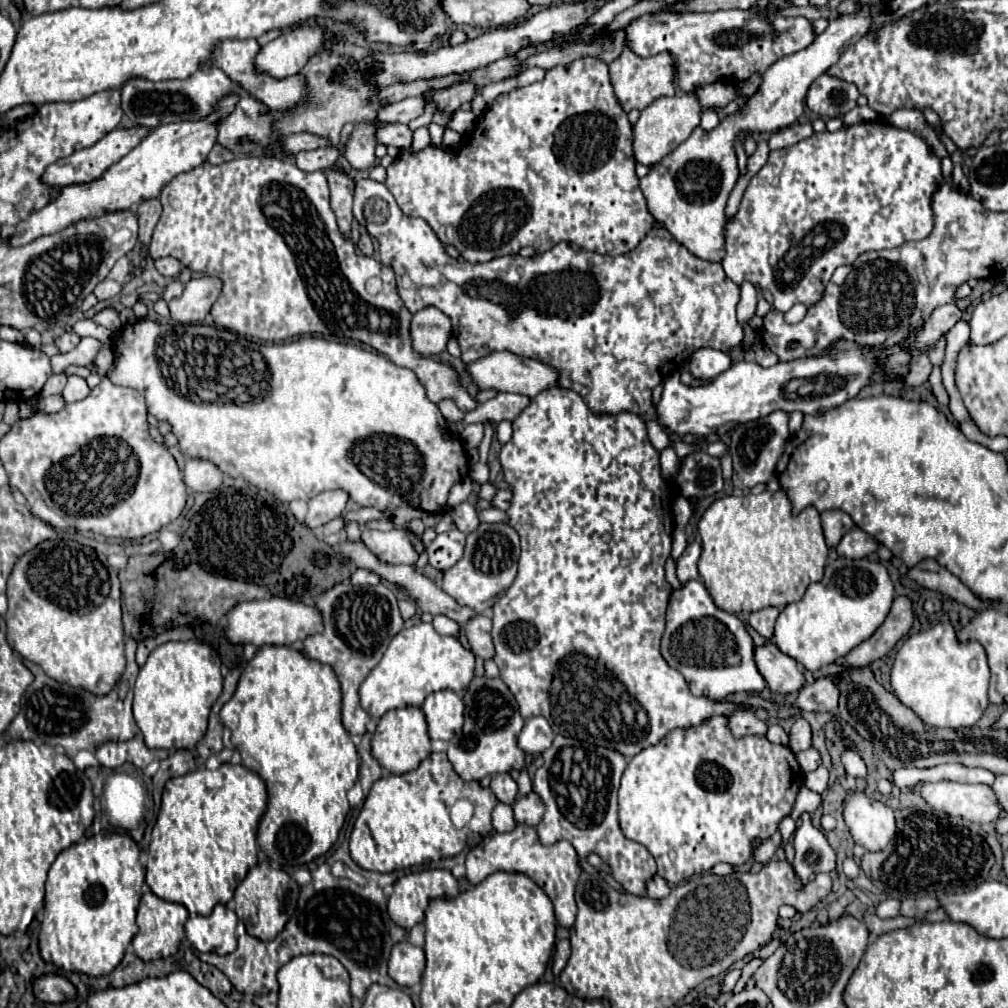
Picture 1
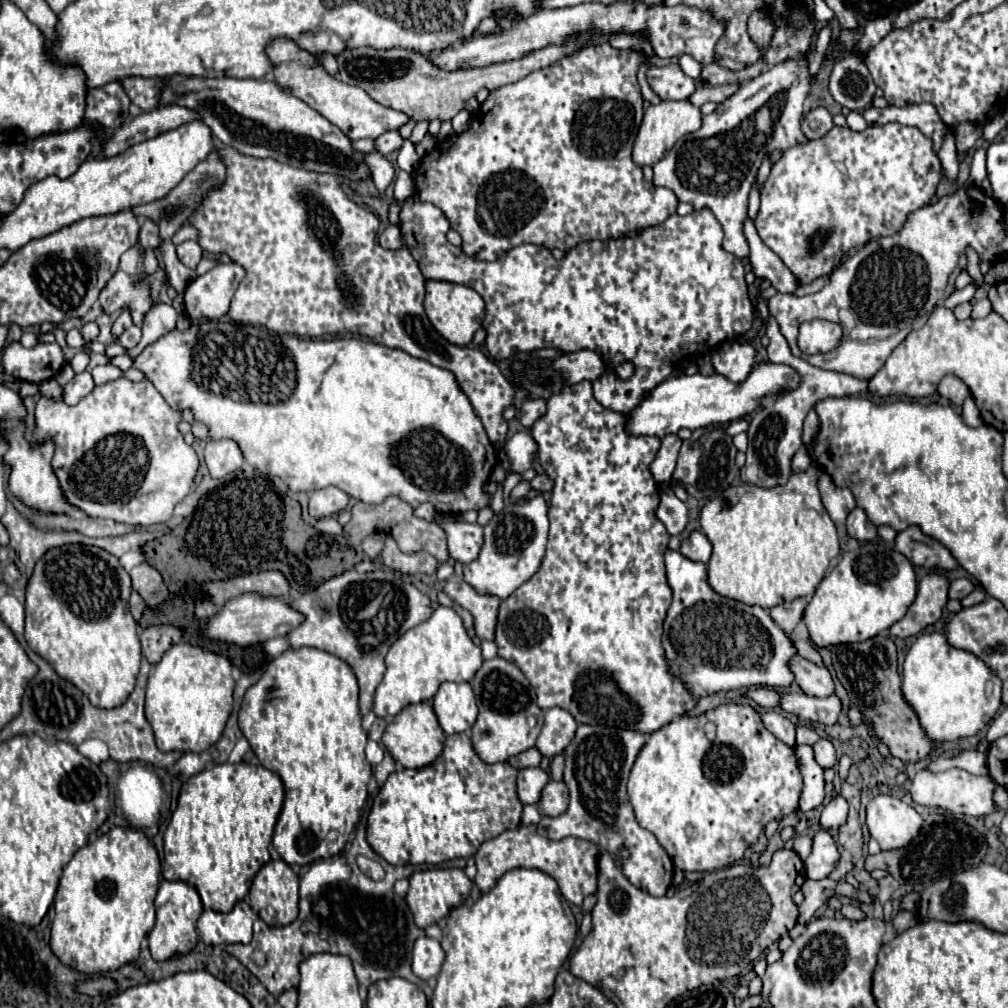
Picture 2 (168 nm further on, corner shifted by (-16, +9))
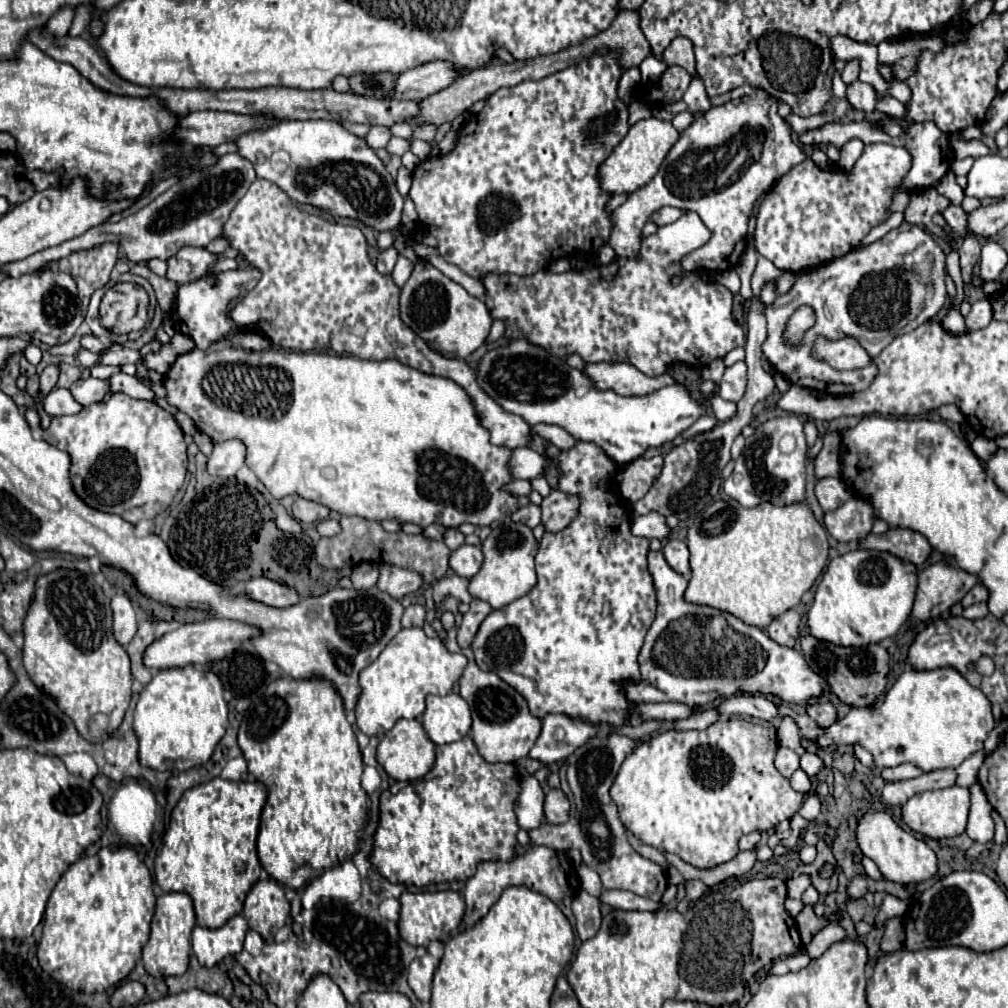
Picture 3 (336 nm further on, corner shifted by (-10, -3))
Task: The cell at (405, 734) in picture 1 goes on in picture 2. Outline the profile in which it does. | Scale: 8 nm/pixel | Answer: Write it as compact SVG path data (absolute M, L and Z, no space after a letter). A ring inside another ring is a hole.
M420 702L420 704L406 706L398 716L394 716L394 720L384 730L382 744L392 754L392 758L396 762L400 762L404 768L422 768L422 766L432 764L440 756L444 738L446 738L446 734L440 728L436 714L432 712L432 704Z

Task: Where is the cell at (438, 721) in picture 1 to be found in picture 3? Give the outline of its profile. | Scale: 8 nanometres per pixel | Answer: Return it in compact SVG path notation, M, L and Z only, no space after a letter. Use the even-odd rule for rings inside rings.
M460 694L428 696L422 724L434 744L450 744L468 736L470 708Z

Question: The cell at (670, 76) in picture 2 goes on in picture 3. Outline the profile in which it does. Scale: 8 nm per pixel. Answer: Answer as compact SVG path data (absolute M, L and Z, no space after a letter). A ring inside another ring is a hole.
M692 78L690 88L684 92L682 96L684 104L688 106L688 110L692 114L704 114L710 110L710 102L708 102L708 94L704 90L704 84L700 78Z

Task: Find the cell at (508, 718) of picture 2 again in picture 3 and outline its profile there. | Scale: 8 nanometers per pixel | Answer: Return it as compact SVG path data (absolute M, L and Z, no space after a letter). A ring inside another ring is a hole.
M470 660L460 678L460 696L470 704L472 740L486 762L516 762L518 758L528 756L540 734L542 720L530 714L526 700L512 686L494 672L482 672L478 664Z

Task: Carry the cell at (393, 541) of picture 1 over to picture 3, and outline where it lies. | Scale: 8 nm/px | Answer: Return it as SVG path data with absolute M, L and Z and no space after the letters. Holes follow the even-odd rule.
M380 564L378 588L388 592L392 598L402 598L406 594L412 594L420 590L422 584L424 584L422 576L414 570L398 568L394 564Z

